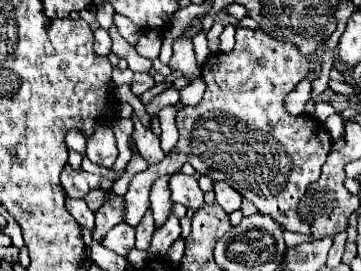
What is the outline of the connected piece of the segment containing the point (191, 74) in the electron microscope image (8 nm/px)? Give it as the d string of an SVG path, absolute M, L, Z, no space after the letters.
M177 38L173 44L173 58L169 62L171 70L179 70L187 82L193 82L199 76L199 66L193 52L193 42L187 38Z

